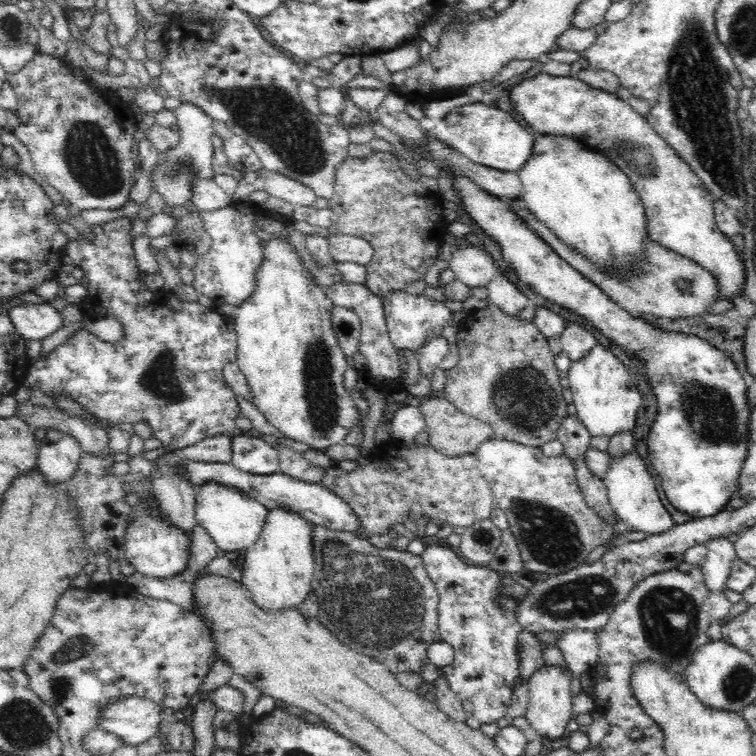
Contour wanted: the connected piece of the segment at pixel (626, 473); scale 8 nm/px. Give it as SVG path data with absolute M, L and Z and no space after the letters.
M632 450L630 455L610 459L608 472L603 476L603 483L606 486L610 506L615 510L619 520L624 521L635 531L648 533L648 536L670 530L676 523L670 512L662 505L656 491L658 488L638 452Z

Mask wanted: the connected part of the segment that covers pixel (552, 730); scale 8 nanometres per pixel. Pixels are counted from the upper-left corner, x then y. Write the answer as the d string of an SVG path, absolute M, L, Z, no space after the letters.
M542 665L528 679L529 682L529 702L525 717L532 730L535 730L546 740L558 740L566 732L566 724L572 720L572 701L570 693L572 673L570 670L563 670L560 666Z

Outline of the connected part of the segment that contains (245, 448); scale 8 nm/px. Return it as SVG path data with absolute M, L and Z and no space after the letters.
M239 433L232 437L231 464L249 474L272 475L280 473L280 457L276 449L261 438Z

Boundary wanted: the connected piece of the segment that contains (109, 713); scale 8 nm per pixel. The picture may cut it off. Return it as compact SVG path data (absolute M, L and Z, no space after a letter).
M118 697L102 709L99 727L121 738L126 746L138 746L158 734L162 709L147 698Z

